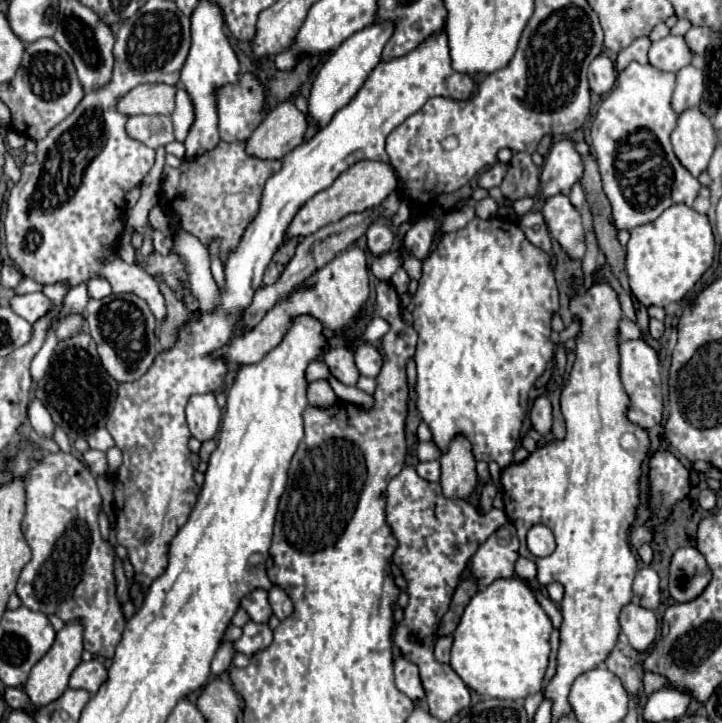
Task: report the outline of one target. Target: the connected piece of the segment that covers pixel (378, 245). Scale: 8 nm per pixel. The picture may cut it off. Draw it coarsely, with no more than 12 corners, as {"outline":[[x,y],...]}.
{"outline":[[372,223],[366,231],[368,251],[384,255],[392,249],[394,233],[388,225]]}

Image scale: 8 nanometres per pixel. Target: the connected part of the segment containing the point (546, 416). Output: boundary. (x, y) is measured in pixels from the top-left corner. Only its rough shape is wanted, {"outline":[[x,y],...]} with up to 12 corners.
{"outline":[[538,397],[532,405],[530,419],[540,435],[552,427],[552,403]]}

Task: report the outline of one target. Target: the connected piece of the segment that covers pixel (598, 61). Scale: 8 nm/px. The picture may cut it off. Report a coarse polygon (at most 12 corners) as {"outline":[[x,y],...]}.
{"outline":[[598,55],[588,69],[596,95],[606,95],[616,83],[614,63]]}

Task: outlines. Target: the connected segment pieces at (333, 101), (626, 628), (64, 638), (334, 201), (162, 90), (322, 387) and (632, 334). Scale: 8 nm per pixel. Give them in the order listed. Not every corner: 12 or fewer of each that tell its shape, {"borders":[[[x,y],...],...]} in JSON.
{"borders":[[[392,23],[354,33],[316,75],[308,115],[318,129],[360,91]],[[628,603],[620,625],[634,651],[644,653],[656,639],[654,611]],[[68,621],[32,667],[26,693],[36,707],[68,689],[82,661],[80,621]],[[360,161],[292,219],[310,235],[380,205],[398,187],[390,163]],[[138,85],[120,99],[126,115],[170,115],[178,85]],[[312,381],[308,401],[312,407],[328,409],[336,395],[328,381]],[[622,319],[618,339],[640,339],[640,329],[634,321]]]}

